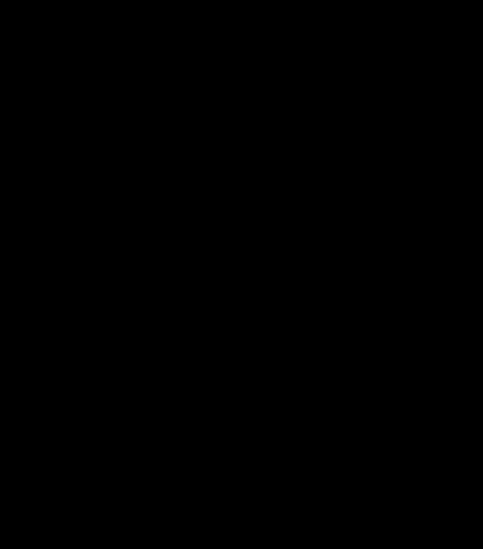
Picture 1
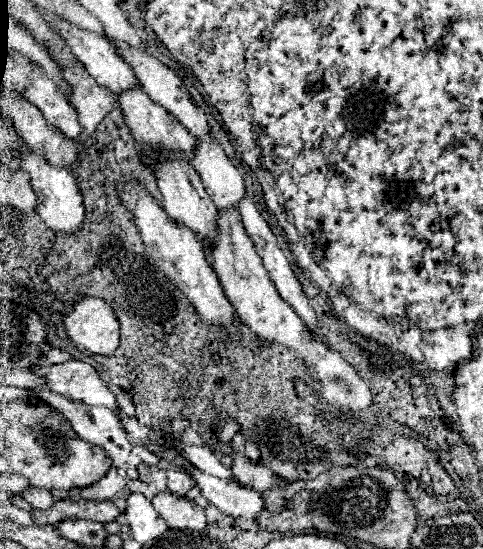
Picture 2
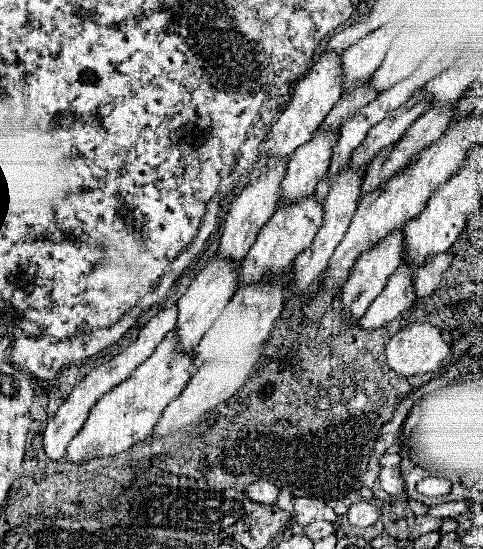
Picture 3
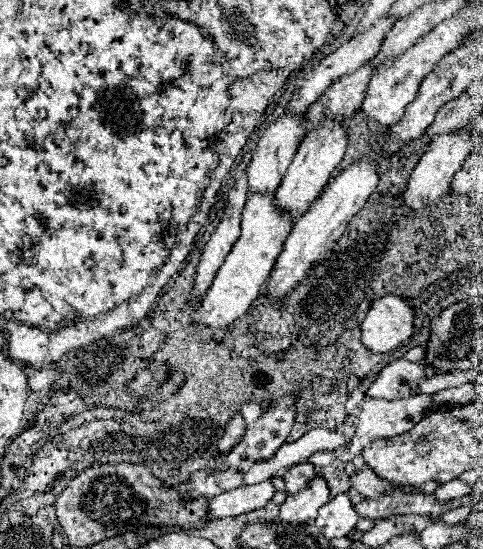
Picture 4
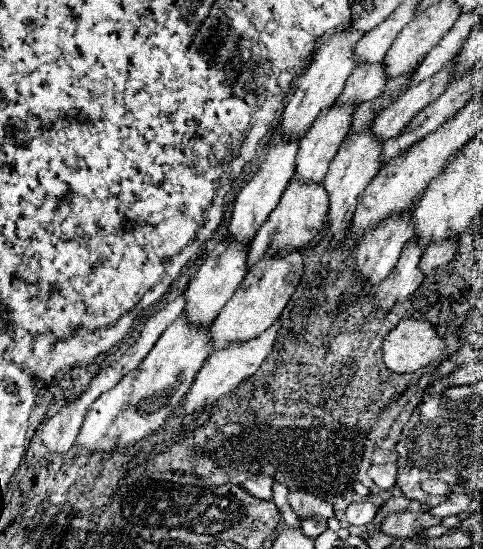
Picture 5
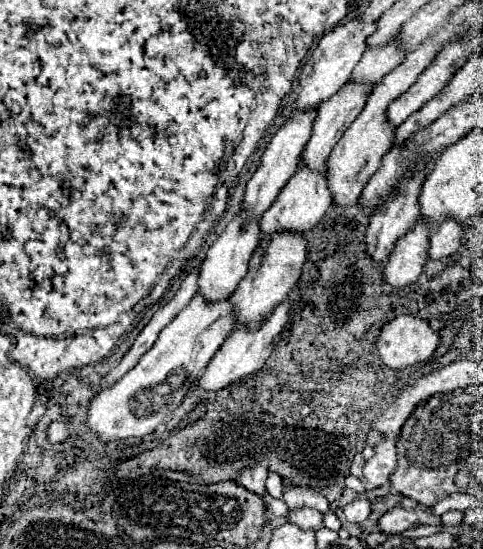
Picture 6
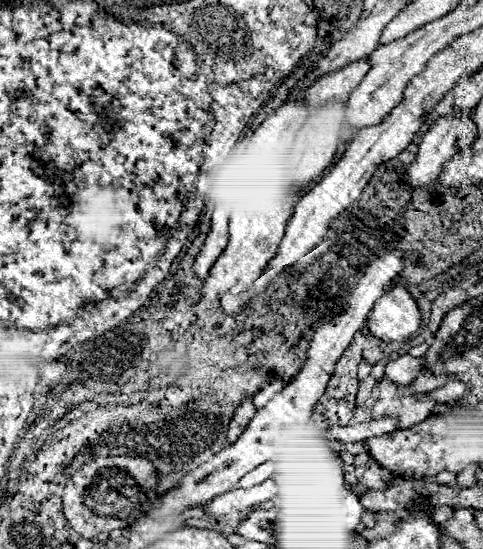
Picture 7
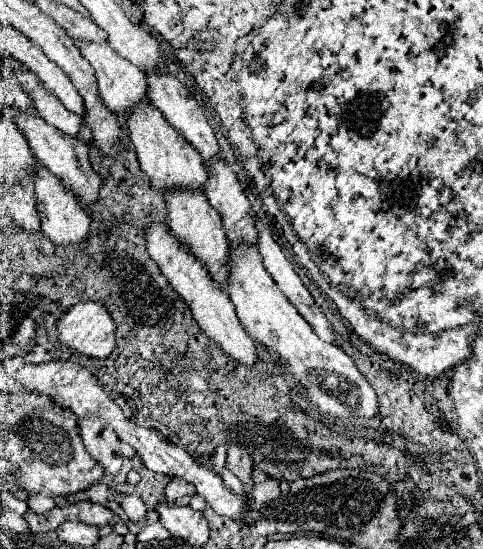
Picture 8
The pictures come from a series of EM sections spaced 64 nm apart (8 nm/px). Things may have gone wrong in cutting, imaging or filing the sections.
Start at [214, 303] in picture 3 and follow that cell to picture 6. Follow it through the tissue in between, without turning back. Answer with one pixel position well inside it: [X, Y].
[228, 260]

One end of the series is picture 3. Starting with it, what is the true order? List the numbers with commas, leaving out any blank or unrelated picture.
3, 5, 6, 8, 2, 4, 7

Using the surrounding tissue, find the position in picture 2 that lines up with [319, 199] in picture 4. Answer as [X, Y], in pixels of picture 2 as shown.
[163, 199]

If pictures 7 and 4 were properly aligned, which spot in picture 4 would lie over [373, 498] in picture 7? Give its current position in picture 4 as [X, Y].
[361, 502]

